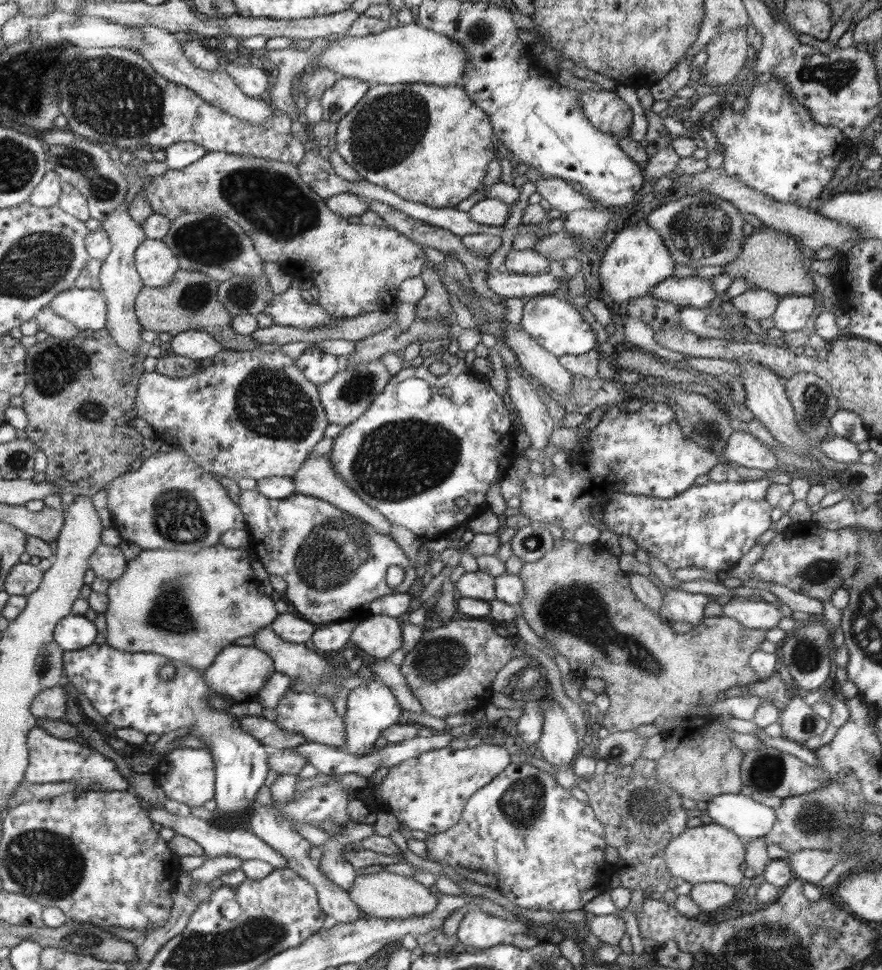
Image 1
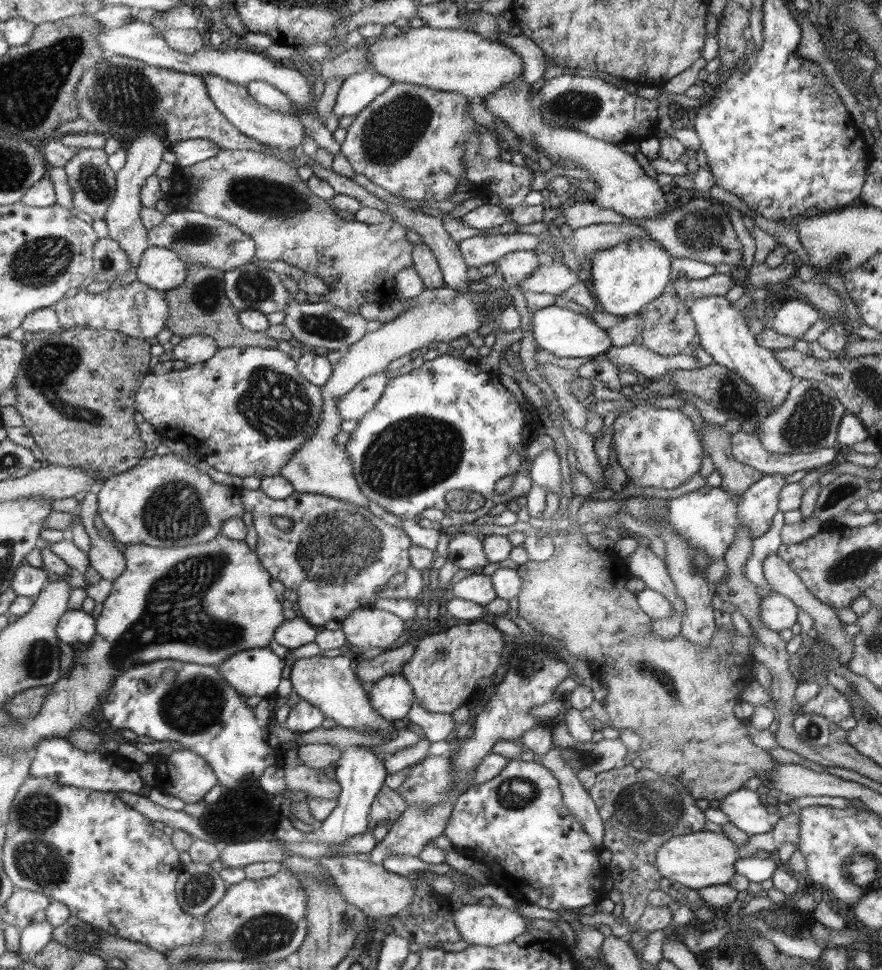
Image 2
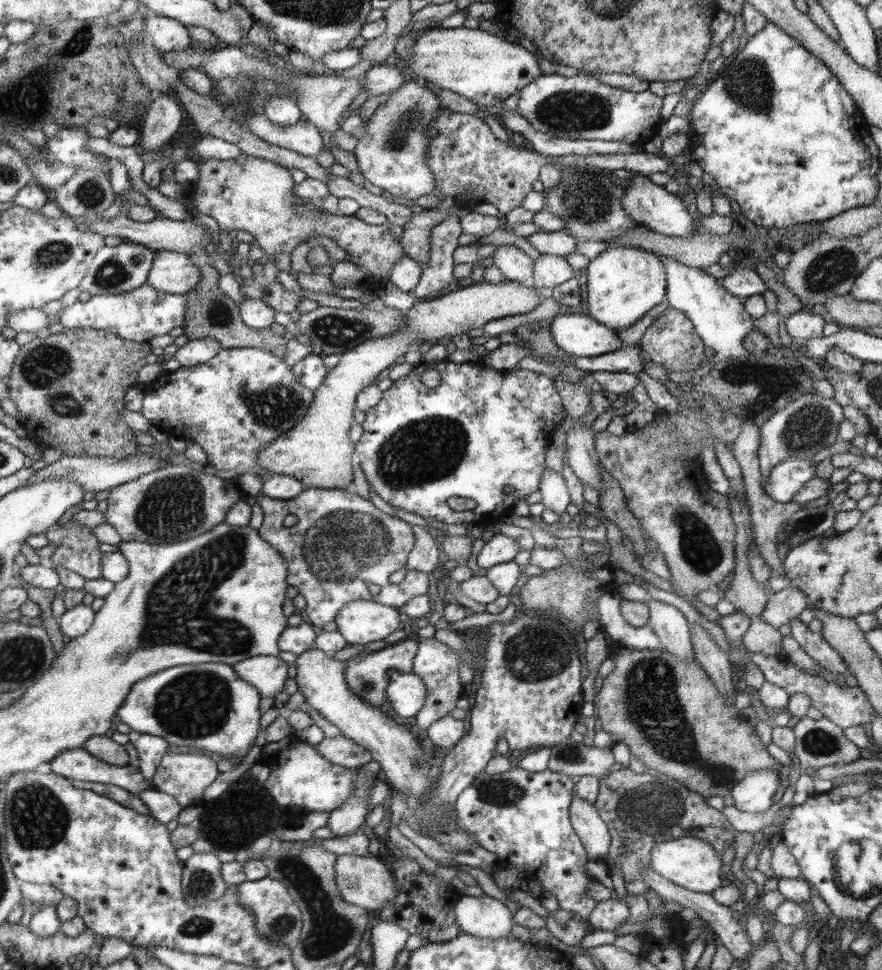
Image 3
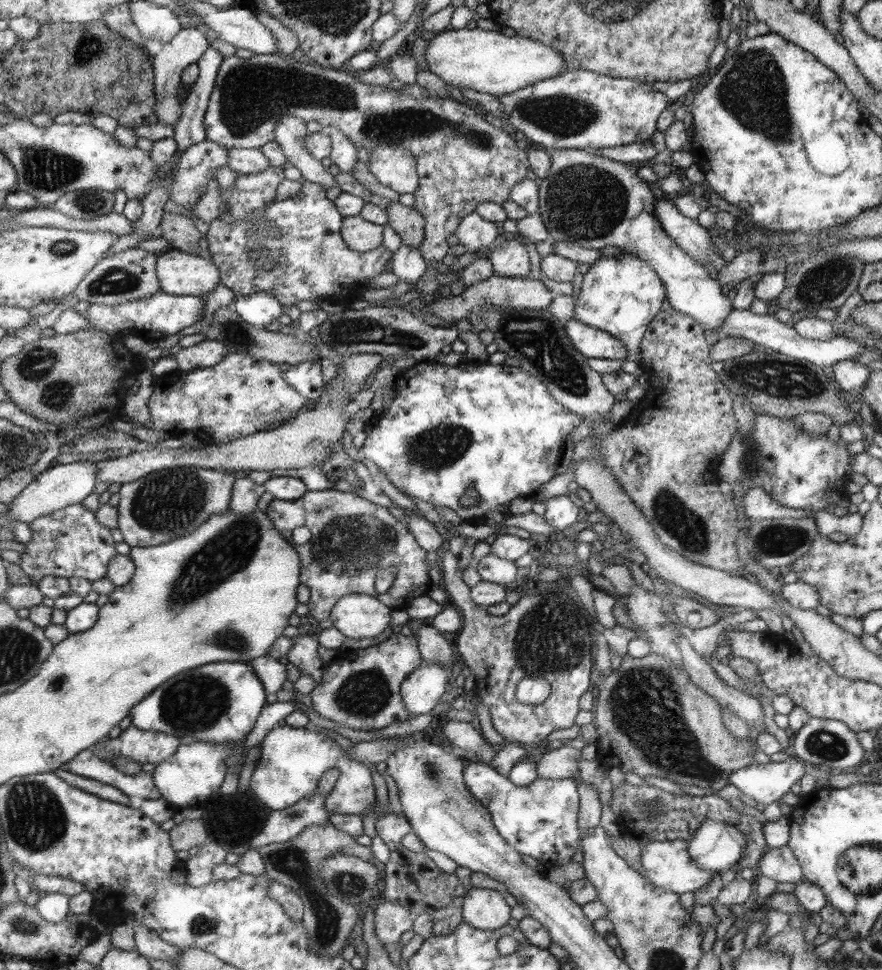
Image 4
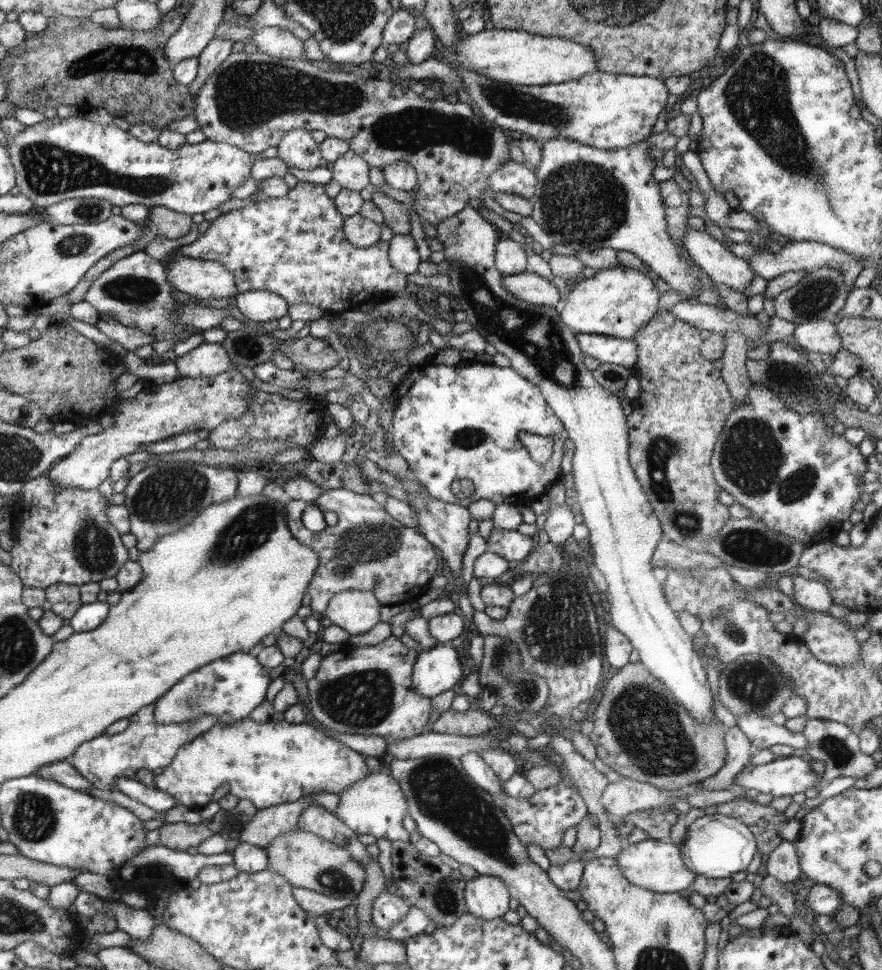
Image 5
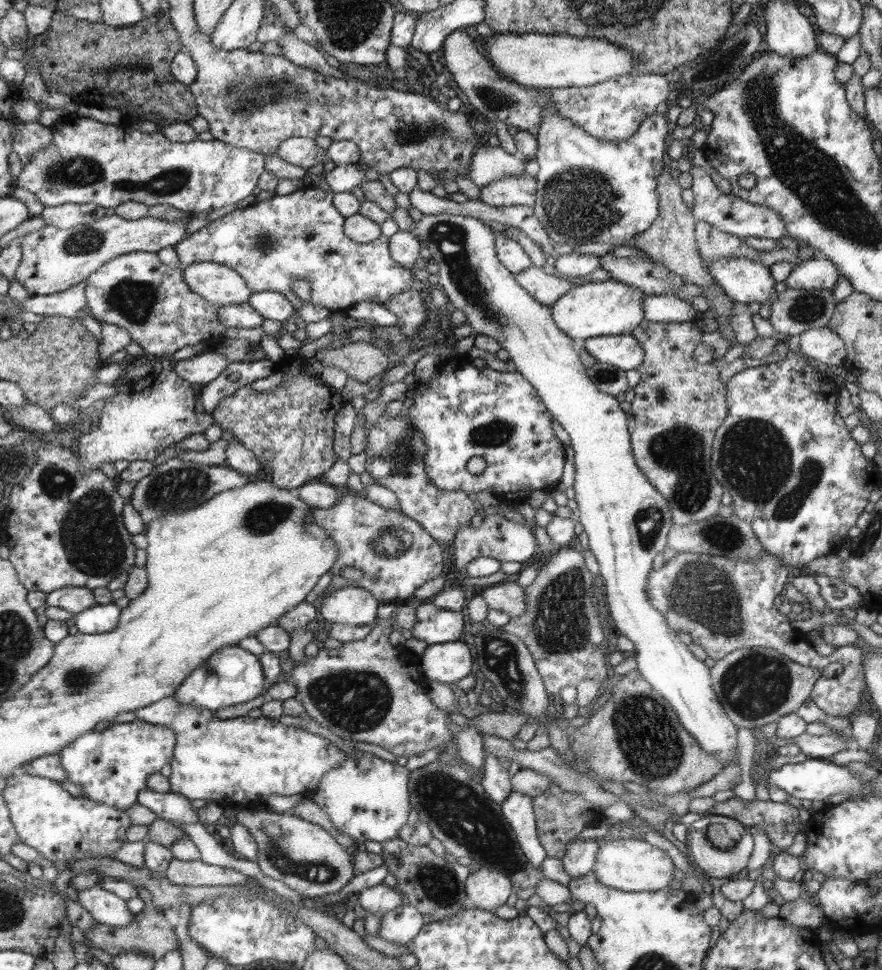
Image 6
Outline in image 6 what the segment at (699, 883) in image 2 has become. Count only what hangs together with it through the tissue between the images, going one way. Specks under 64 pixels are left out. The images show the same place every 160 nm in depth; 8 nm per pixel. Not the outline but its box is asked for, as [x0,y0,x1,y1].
[592,838,674,892]

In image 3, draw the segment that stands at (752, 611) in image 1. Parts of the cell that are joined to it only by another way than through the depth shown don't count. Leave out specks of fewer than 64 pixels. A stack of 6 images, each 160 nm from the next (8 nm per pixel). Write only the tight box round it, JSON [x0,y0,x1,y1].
[760,586,808,629]

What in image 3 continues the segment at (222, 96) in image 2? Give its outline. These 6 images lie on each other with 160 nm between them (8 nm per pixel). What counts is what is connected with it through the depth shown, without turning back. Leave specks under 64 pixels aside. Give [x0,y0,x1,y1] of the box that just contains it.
[246,113,324,157]

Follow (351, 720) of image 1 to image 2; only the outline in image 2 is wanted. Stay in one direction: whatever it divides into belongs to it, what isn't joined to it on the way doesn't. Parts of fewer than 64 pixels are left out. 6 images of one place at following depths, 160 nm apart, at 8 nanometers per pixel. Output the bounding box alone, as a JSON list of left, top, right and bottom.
[276,674,415,846]

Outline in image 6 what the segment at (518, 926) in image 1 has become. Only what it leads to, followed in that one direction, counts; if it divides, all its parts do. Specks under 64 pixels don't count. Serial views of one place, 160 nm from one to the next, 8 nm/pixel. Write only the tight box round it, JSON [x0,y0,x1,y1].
[465,867,512,912]

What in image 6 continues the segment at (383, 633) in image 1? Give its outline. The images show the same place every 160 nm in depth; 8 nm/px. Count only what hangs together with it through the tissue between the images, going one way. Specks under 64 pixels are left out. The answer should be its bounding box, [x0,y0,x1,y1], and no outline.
[320,587,378,627]

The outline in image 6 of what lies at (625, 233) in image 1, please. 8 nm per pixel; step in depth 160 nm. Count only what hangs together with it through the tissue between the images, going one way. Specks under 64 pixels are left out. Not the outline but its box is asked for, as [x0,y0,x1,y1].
[551,278,646,340]

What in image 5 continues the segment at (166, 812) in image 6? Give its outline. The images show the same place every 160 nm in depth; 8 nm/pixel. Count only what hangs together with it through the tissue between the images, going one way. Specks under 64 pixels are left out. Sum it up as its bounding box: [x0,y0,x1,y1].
[115,777,177,813]

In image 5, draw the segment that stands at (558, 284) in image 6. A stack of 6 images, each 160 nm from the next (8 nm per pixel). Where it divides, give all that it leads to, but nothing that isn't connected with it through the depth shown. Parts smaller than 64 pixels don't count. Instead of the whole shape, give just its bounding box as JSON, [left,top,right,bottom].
[504,272,562,308]

